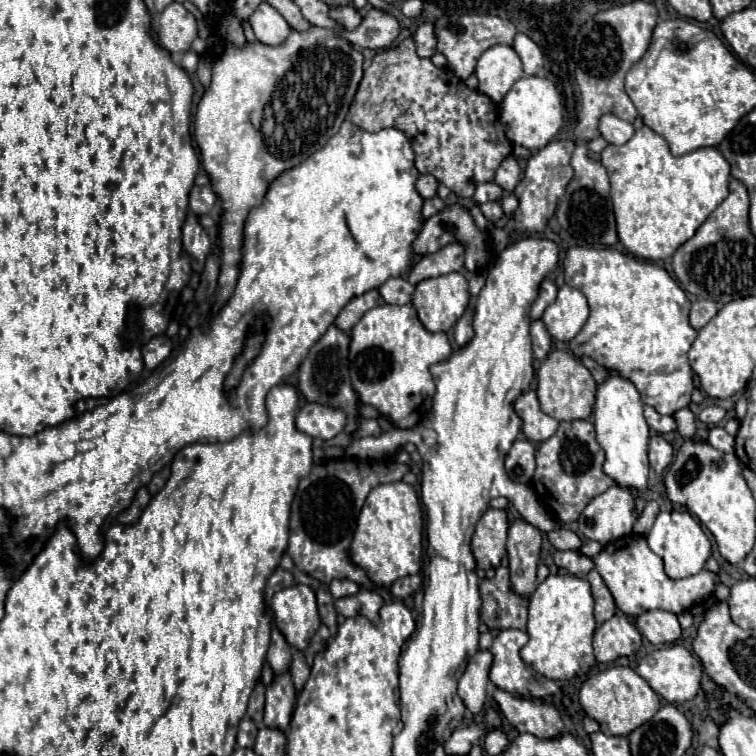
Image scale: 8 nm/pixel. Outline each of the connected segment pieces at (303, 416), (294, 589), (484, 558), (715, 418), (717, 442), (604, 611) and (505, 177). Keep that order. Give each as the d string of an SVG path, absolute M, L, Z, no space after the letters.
M304 404L296 414L296 428L320 440L334 438L344 430L344 424L346 424L344 412L320 404Z
M296 584L274 594L270 608L278 630L288 644L304 650L320 626L316 594L306 584Z
M488 508L478 520L472 536L472 554L478 568L496 568L506 554L506 534L508 518L504 510Z
M706 406L700 414L698 414L698 420L706 424L706 426L714 426L718 422L722 422L726 416L726 410L720 408L720 406Z
M722 426L710 428L708 444L714 446L716 450L722 450L722 452L734 452L734 438Z
M592 570L586 578L592 586L592 596L596 600L596 606L594 606L594 618L596 618L596 624L602 624L606 620L610 620L616 612L616 604L614 604L614 598L610 594L610 590L606 588L606 584L602 582L600 574L596 570Z
M508 156L500 168L496 170L496 184L508 192L512 192L516 188L516 184L520 182L520 166L516 162L514 156Z

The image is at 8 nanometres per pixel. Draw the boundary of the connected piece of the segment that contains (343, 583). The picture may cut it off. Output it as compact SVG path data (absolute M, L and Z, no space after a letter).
M332 580L330 582L330 592L334 598L342 598L342 596L352 596L360 590L360 586L352 580Z

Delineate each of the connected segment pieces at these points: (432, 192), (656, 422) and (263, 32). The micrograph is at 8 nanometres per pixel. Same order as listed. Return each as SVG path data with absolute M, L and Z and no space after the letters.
M422 174L422 176L418 176L418 180L416 180L416 190L418 190L418 194L420 194L422 198L432 198L432 196L436 196L436 186L438 186L438 180L436 180L434 176L430 176L430 174Z
M646 406L646 422L652 430L656 430L658 434L664 434L664 432L672 432L678 428L676 420L672 416L662 416L658 414L652 406Z
M262 2L256 8L256 12L250 16L250 26L252 26L256 38L262 44L270 44L270 46L282 44L282 40L286 40L286 36L290 36L290 32L292 32L292 28L290 28L290 24L286 24L284 16L266 2Z

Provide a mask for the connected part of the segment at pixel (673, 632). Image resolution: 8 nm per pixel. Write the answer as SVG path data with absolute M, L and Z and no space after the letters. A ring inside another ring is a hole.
M646 610L634 618L642 636L646 636L652 644L674 642L680 638L682 630L676 620L676 614L664 610Z

